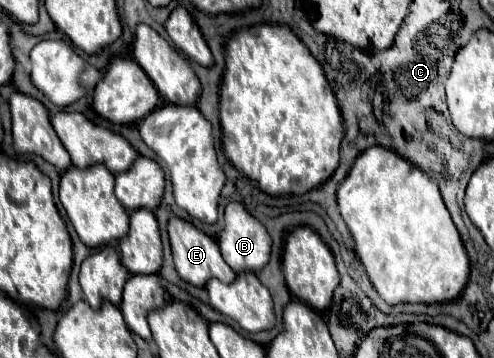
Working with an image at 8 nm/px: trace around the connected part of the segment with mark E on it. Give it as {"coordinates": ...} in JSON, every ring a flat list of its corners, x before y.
{"coordinates":[[171,217,169,225,167,225,167,235,169,235,169,243,171,243,171,253,173,253,175,269,177,269,179,277,183,281,189,281,189,283,193,283,197,287,203,287,211,277,217,277,223,283,231,283,235,279,233,269,221,257,219,245,209,235,205,235,203,231,199,231,191,223,187,223,185,219]]}

